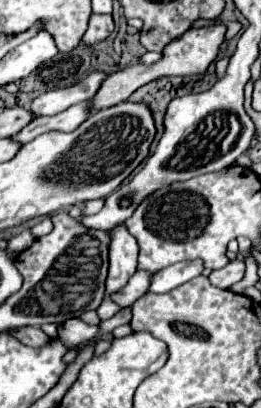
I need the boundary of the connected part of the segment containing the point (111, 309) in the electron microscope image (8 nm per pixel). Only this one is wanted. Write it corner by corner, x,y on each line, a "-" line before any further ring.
105,298
97,309
97,314
101,321
105,321
113,317
121,308
110,298

